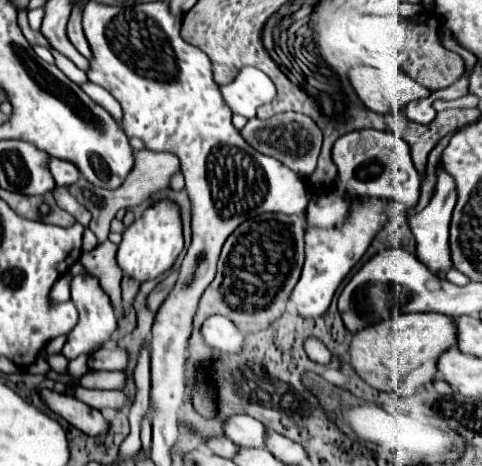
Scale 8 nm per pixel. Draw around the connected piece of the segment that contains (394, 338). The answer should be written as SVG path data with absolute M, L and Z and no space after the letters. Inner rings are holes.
M437 312L399 314L353 334L349 354L355 372L373 388L413 396L437 378L437 358L457 344L457 320Z

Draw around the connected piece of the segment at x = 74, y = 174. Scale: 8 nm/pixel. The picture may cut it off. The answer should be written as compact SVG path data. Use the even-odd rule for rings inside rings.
M49 158L49 172L53 174L53 180L59 186L69 186L79 180L79 170L71 162L59 158Z

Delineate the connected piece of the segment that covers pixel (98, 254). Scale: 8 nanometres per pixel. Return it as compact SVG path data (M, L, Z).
M107 240L101 246L97 246L95 250L83 254L81 264L89 270L89 274L93 274L99 280L101 288L117 304L117 302L121 302L121 286L119 286L121 270L117 268L115 252L117 252L117 246Z

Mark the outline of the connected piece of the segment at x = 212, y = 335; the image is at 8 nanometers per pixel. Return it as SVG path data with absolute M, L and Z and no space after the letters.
M223 316L207 318L203 324L203 334L205 342L219 352L241 354L241 350L245 350L245 332L237 330L237 326L229 322L229 318Z

